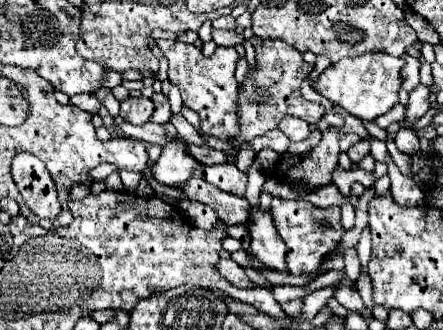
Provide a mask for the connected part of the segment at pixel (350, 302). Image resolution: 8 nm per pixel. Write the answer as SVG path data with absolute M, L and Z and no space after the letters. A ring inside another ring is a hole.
M339 287L335 293L335 299L349 311L357 311L357 313L365 311L365 303L363 303L359 291L353 287Z

